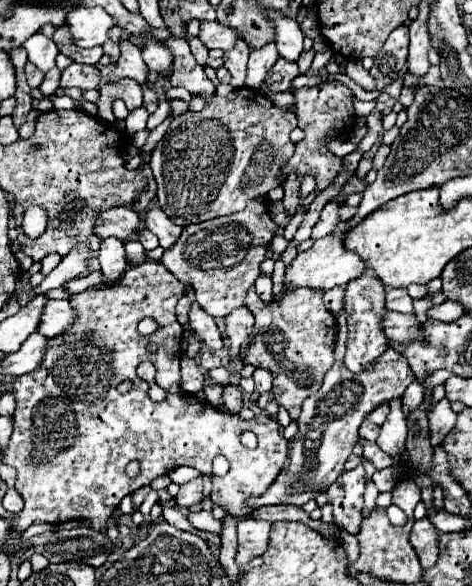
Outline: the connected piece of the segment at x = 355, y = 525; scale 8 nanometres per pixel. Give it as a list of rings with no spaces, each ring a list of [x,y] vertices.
[[[358,464],[354,470],[344,472],[328,488],[328,502],[334,506],[334,524],[346,528],[350,534],[360,530],[360,512],[364,506],[364,468]]]

